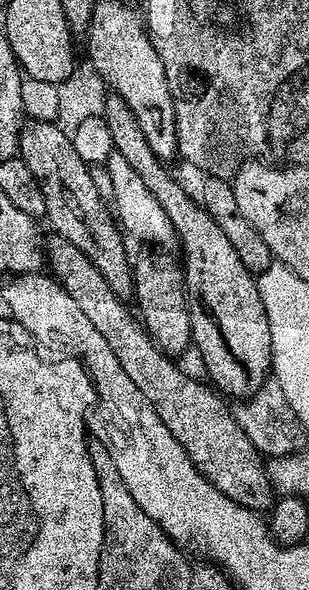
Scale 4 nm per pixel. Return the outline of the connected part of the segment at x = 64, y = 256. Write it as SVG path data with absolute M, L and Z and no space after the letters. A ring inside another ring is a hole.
M53 234L51 238L52 240L49 243L47 240L46 243L46 263L49 268L52 266L51 274L57 283L63 285L66 293L70 293L70 298L80 306L82 313L86 313L86 318L92 322L94 329L98 329L98 333L102 333L103 339L110 344L114 357L118 357L122 369L126 369L130 381L134 381L134 385L138 385L139 391L142 392L142 397L146 397L146 401L150 401L150 405L154 405L154 413L158 413L158 417L162 417L162 425L166 425L166 429L170 429L170 433L174 433L174 437L182 445L182 449L186 449L192 464L222 494L230 497L238 506L248 507L257 513L267 512L274 502L274 492L272 483L268 479L266 459L238 425L233 408L231 406L228 408L223 403L225 400L207 382L199 383L194 376L187 375L180 367L175 367L172 364L175 362L156 348L156 342L144 330L144 324L134 314L133 308L125 300L119 299L114 293L114 289L110 289L110 285L106 285L106 277L102 277L102 273L98 273L98 269L94 269L90 257L86 257L86 253L82 253L82 249L78 249L78 245L70 245L70 241L66 241L66 237L58 234Z

